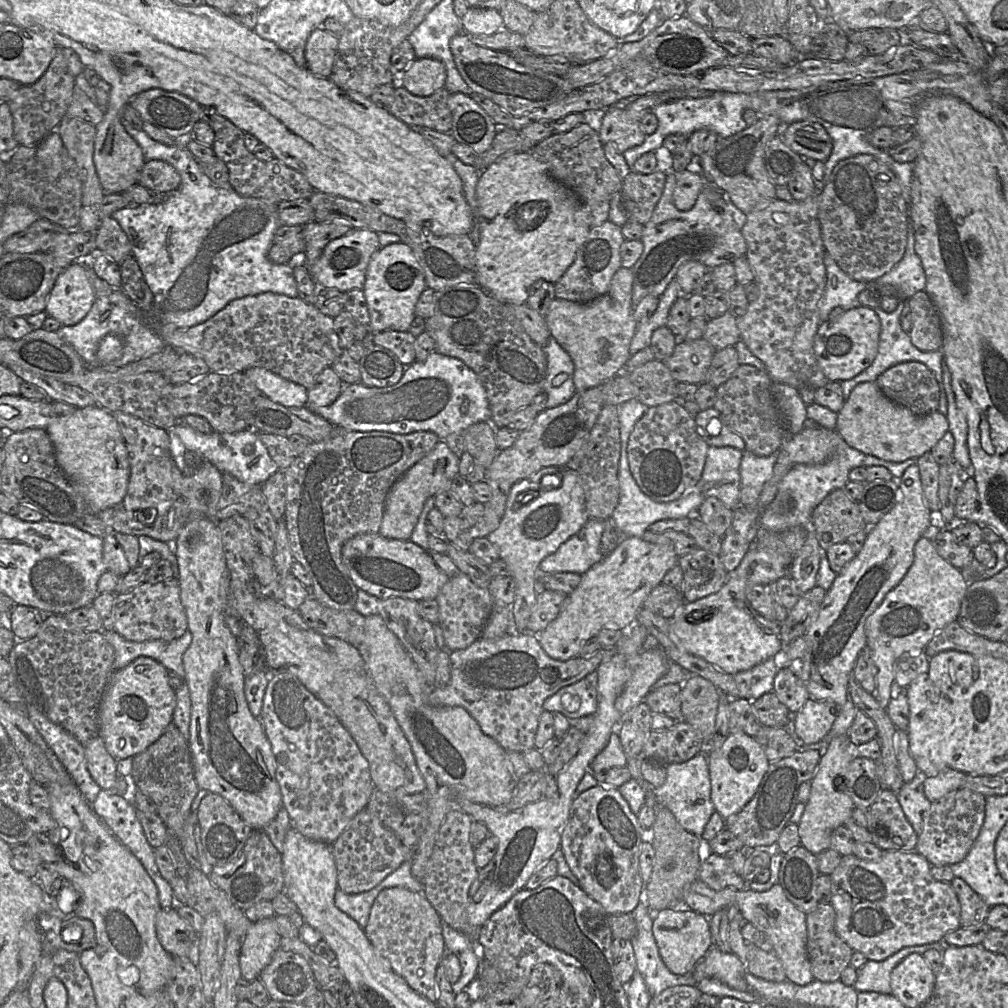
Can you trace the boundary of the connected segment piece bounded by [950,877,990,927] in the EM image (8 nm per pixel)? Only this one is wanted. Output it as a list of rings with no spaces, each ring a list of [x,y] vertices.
[[[954,877],[950,882],[960,903],[960,926],[970,927],[985,923],[990,907],[961,878]]]

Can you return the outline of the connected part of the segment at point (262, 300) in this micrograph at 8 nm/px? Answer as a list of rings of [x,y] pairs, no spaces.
[[[92,267],[87,268],[87,273],[96,296],[107,297],[110,302],[136,315],[167,346],[201,358],[210,372],[243,373],[249,368],[261,367],[309,390],[316,377],[344,353],[339,345],[334,319],[299,297],[291,298],[272,292],[245,296],[232,300],[205,322],[178,328],[174,324],[162,323],[151,309],[142,311],[120,287],[111,286],[99,278]]]

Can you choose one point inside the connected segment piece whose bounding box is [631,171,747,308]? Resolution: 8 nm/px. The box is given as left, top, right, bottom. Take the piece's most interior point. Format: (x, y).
(671, 237)

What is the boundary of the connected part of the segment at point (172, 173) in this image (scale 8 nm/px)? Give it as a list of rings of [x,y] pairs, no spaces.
[[[148,160],[141,169],[137,183],[157,193],[172,193],[179,187],[181,177],[171,164]]]

